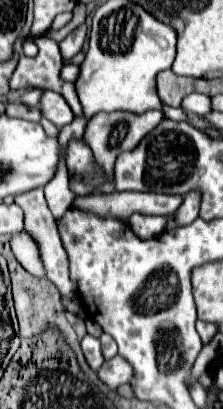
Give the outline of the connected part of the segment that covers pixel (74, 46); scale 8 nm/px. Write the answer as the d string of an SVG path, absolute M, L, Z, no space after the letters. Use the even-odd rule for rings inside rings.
M81 24L81 26L75 28L65 40L59 42L63 60L69 60L69 58L73 58L77 52L81 52L83 42L85 42L85 36L87 36L87 28L85 28L85 24Z

